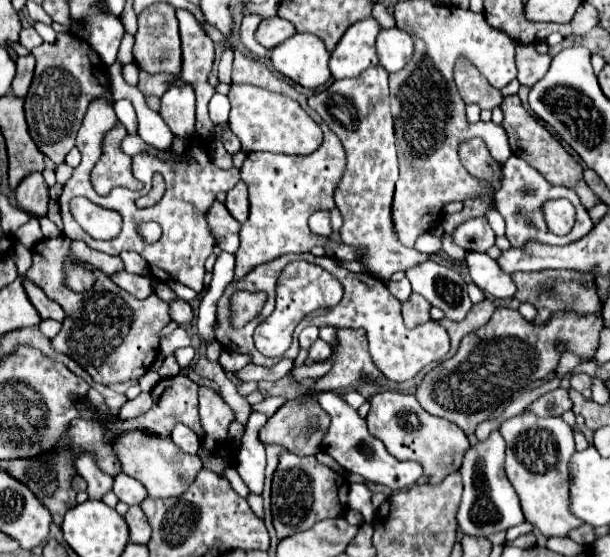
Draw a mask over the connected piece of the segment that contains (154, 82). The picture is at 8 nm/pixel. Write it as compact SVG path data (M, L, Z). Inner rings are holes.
M140 69L140 91L144 95L156 95L156 97L162 97L162 93L169 88L169 83L176 81L178 77L172 77L172 75L166 75L166 73L158 73L158 75L150 75L146 73L144 69Z

